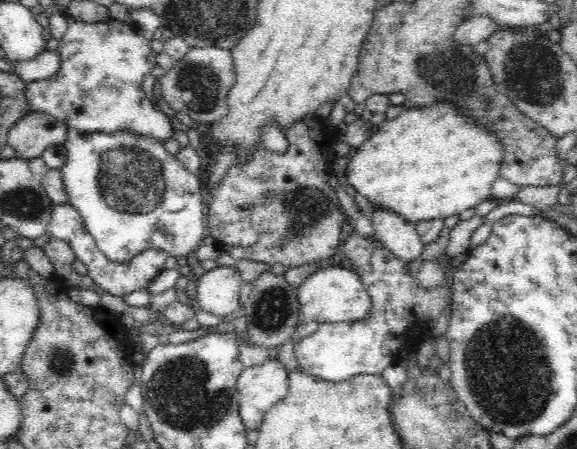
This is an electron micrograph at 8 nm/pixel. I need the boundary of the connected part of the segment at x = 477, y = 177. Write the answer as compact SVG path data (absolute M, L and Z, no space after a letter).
M437 102L424 108L409 108L393 120L381 123L377 132L367 138L350 159L346 183L356 189L357 195L365 195L373 207L391 210L413 225L437 218L444 220L491 199L491 188L498 178L503 153L505 150L495 132L479 129L455 110L455 106Z

